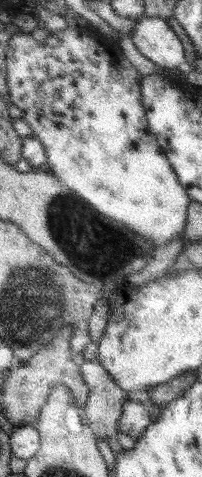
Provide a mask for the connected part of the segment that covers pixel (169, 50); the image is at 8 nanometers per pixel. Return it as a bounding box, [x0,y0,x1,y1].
[130,17,186,68]

